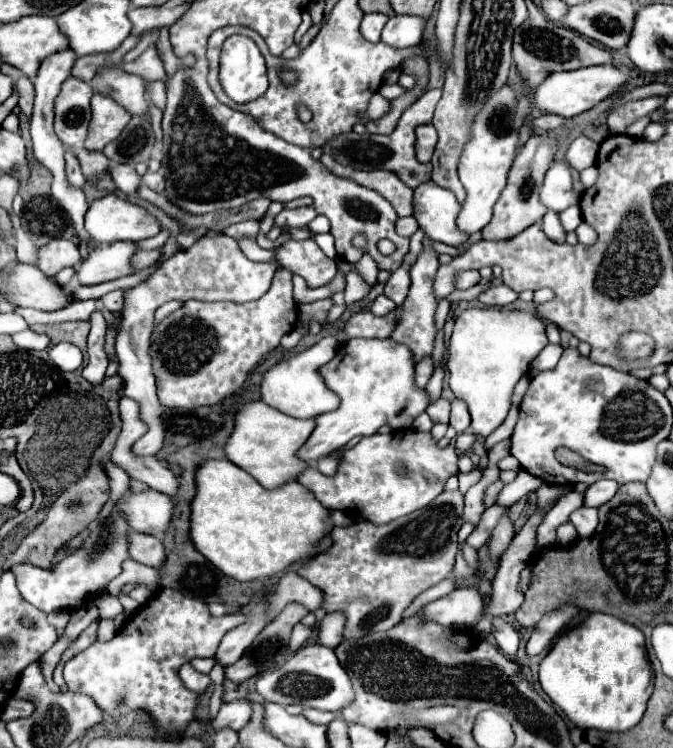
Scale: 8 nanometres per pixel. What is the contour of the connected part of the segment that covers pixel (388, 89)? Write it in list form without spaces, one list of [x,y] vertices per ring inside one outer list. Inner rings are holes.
[[[383,84],[378,90],[385,99],[392,101],[392,99],[396,99],[396,97],[400,97],[402,93],[406,93],[406,89],[402,89],[399,84]]]

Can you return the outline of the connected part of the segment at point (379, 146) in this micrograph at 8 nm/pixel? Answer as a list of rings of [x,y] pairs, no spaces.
[[[428,89],[416,103],[412,103],[400,117],[396,129],[390,135],[358,135],[354,131],[350,131],[348,135],[338,135],[334,139],[330,139],[330,143],[326,143],[326,147],[322,145],[322,153],[330,151],[330,155],[334,155],[334,159],[338,159],[338,163],[348,165],[348,167],[358,167],[358,169],[386,169],[386,171],[394,171],[398,175],[398,179],[402,179],[402,183],[406,183],[408,187],[416,189],[420,183],[430,179],[430,171],[432,164],[420,163],[416,159],[414,153],[414,139],[416,139],[416,127],[418,125],[426,125],[432,123],[432,115],[436,109],[436,103],[440,101],[442,89]]]

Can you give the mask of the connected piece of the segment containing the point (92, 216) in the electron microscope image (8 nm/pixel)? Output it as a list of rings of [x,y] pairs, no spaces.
[[[108,195],[102,199],[96,199],[90,203],[86,213],[86,231],[90,237],[98,243],[114,243],[114,241],[142,241],[156,237],[160,233],[160,223],[154,215],[150,215],[146,209],[132,205],[128,201],[118,199],[116,195]]]

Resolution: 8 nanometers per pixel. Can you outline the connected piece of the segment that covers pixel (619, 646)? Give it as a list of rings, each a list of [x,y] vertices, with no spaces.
[[[592,613],[580,627],[562,635],[544,657],[540,673],[544,693],[582,731],[628,731],[642,719],[654,689],[654,669],[642,631],[604,613]]]

